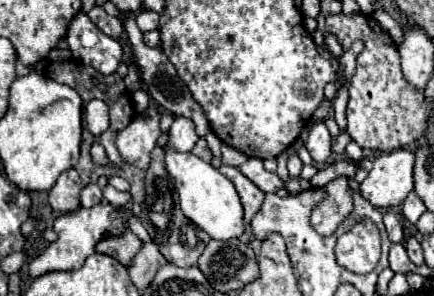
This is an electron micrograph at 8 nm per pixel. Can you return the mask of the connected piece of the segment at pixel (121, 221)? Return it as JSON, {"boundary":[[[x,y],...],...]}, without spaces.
{"boundary":[[[102,201],[96,207],[84,209],[80,207],[74,213],[68,215],[60,215],[54,221],[54,231],[58,233],[58,239],[54,243],[50,243],[30,265],[28,265],[28,277],[36,279],[44,273],[50,271],[72,271],[72,269],[80,269],[86,261],[86,257],[90,257],[94,253],[94,245],[106,235],[106,233],[122,233],[126,229],[126,221],[130,217],[130,211],[124,213],[124,217],[112,217],[112,213],[108,213],[108,201]]]}

